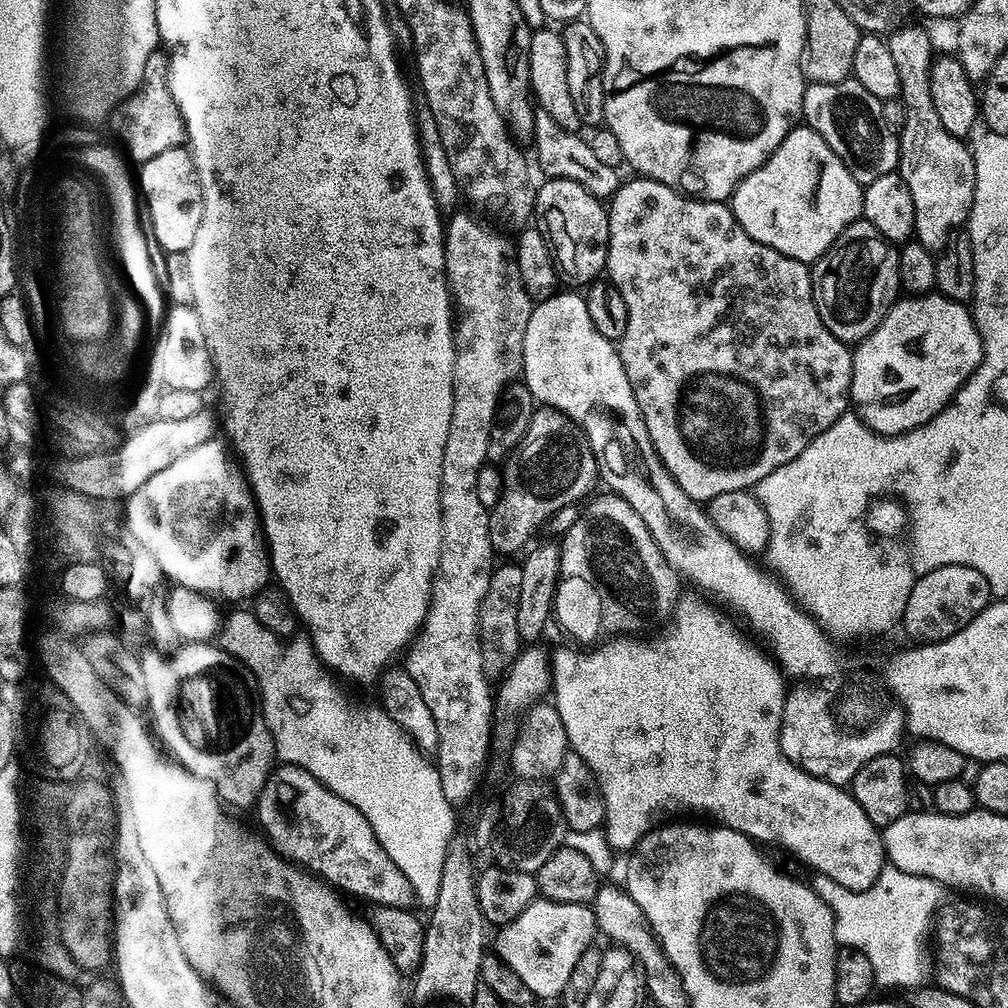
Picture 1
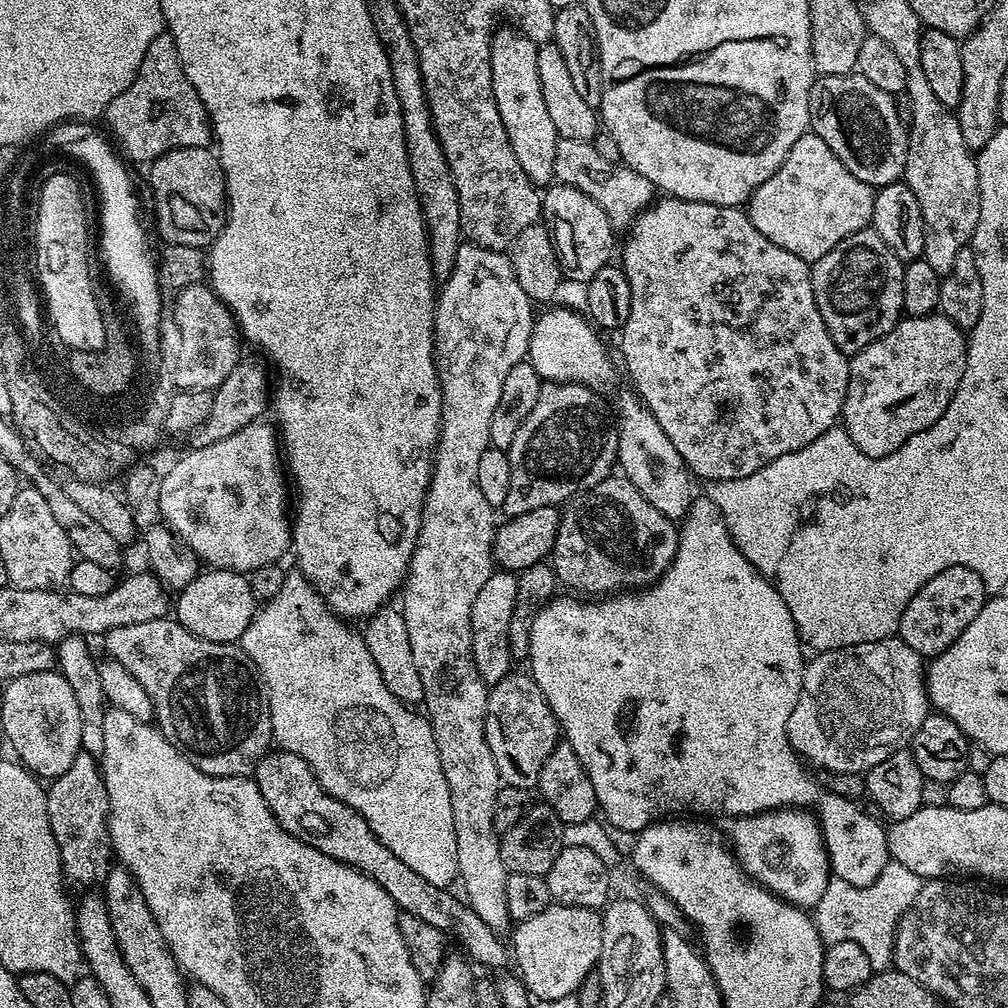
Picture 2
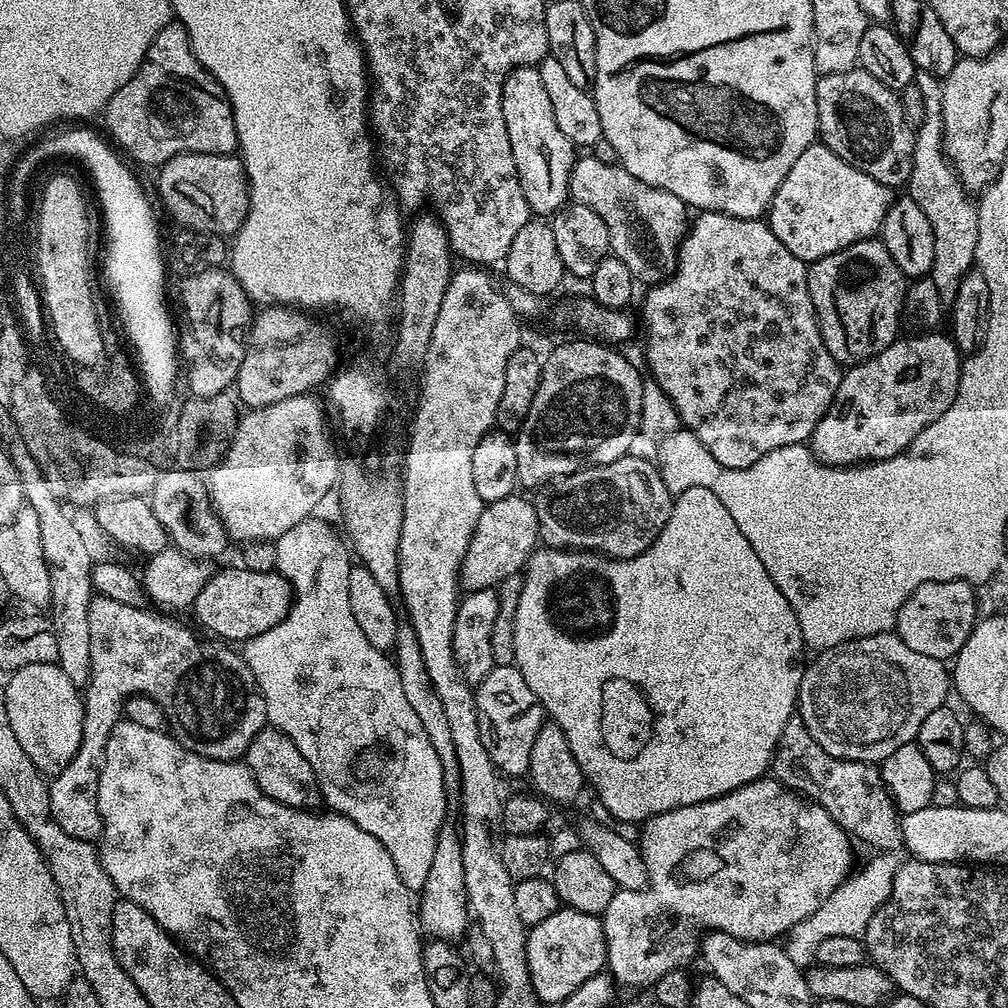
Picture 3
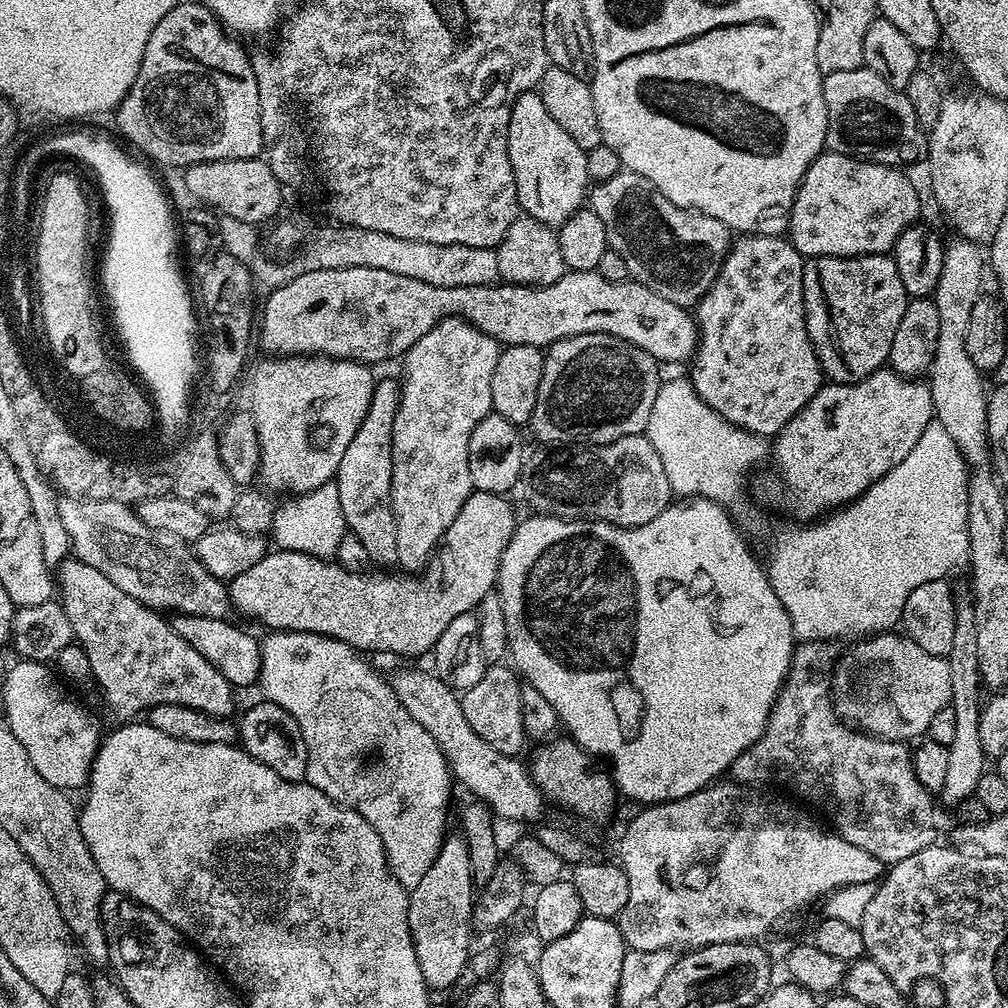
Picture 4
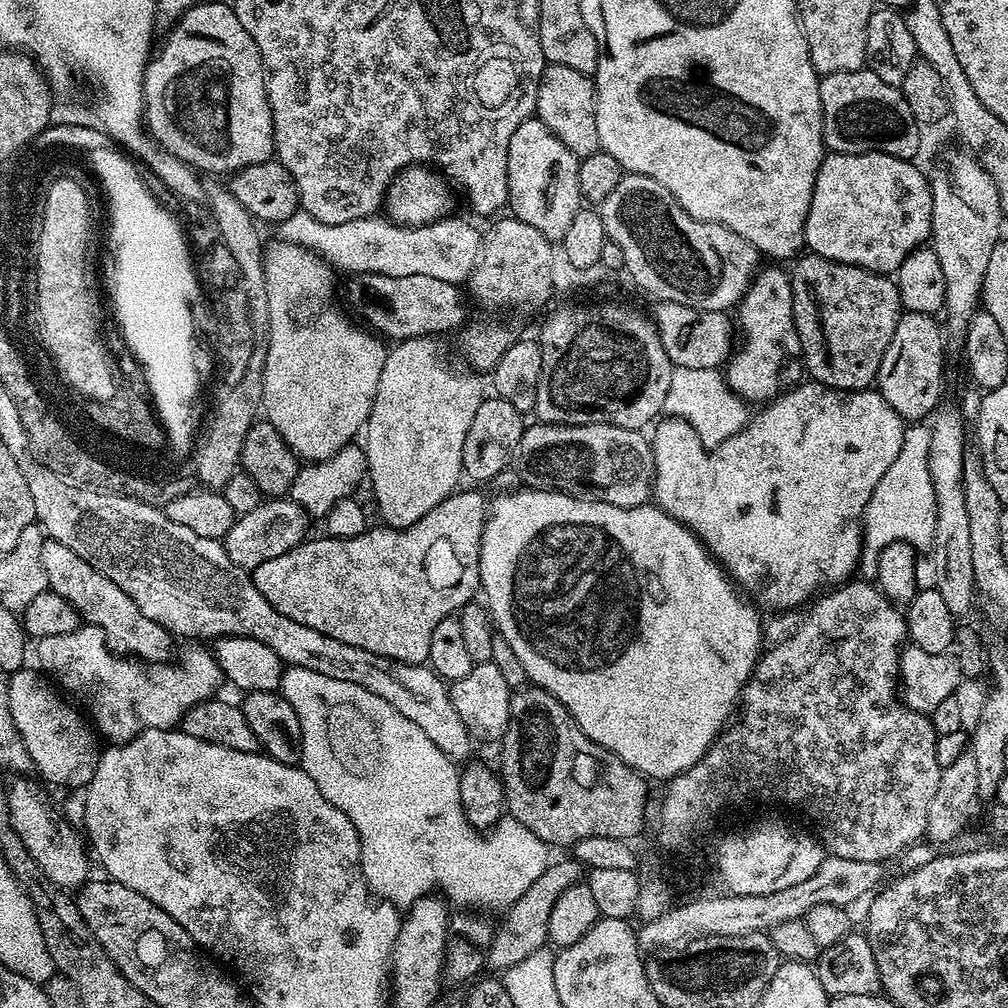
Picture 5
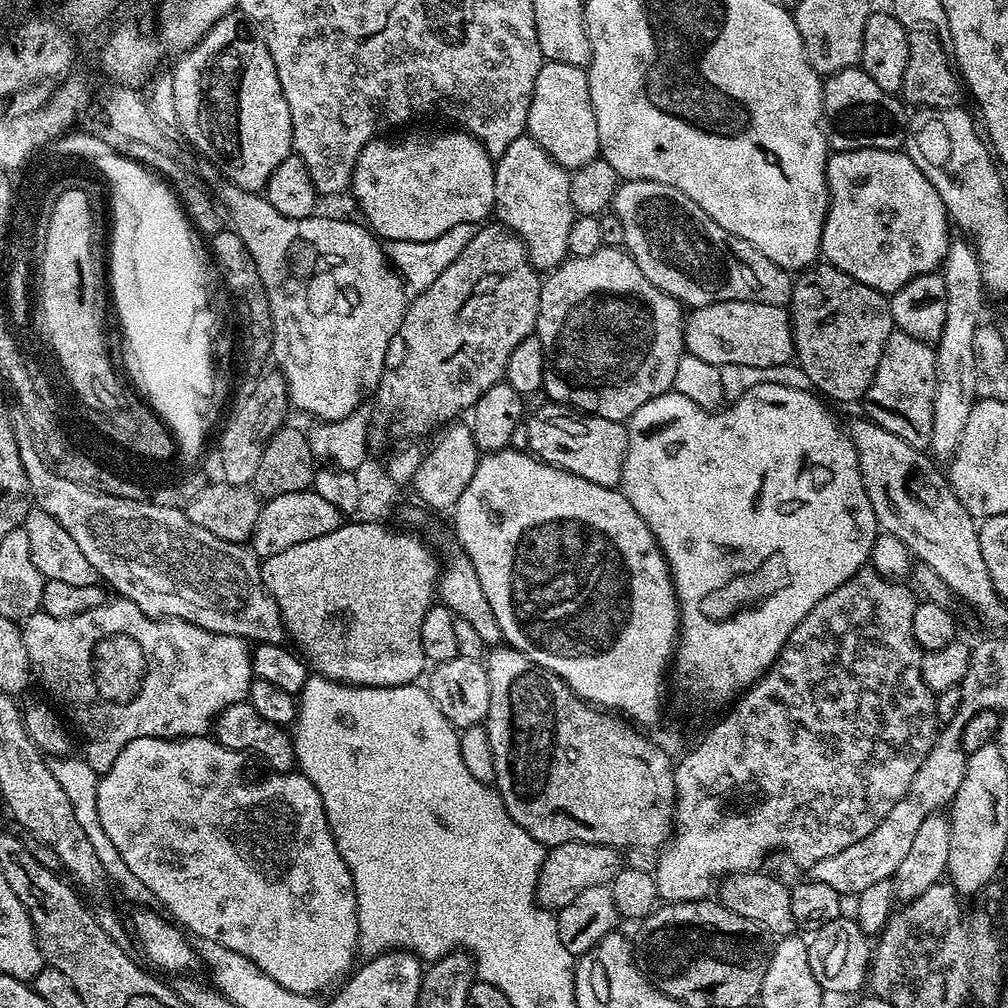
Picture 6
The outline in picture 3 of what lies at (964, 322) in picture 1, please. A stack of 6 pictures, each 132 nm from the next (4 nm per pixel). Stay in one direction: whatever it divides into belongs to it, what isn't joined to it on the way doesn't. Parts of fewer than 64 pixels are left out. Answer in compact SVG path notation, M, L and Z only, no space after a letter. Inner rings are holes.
M928 330L923 334L912 334L909 340L897 338L883 354L861 364L853 364L840 377L834 402L812 432L810 447L817 460L833 468L859 466L873 460L885 460L902 454L954 402L958 394L962 353L951 335L940 330Z

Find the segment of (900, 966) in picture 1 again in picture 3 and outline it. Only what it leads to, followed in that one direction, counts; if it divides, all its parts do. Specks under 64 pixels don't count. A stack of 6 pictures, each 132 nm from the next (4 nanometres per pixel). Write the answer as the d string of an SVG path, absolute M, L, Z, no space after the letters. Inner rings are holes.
M895 855L873 856L876 857L865 868L857 867L847 880L843 880L834 890L834 894L830 894L830 898L826 898L826 902L822 902L822 906L814 910L814 914L810 914L787 932L782 945L795 966L804 970L815 965L818 946L822 946L826 938L838 938L838 934L863 937L867 933L873 914L890 898L898 871L898 860L892 857Z

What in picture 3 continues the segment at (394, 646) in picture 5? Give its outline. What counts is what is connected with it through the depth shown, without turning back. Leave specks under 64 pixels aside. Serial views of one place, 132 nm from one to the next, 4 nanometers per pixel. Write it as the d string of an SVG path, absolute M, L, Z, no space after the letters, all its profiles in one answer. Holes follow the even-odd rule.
M524 494L498 498L498 502L484 505L468 552L464 555L464 564L460 567L460 582L468 592L496 588L504 579L519 573L532 553L537 551L542 537L536 505L529 497L527 500L520 495ZM243 566L217 571L202 586L194 605L194 613L204 628L213 632L213 637L224 642L243 642L260 636L270 626L278 626L292 609L292 585L279 572L259 572Z

